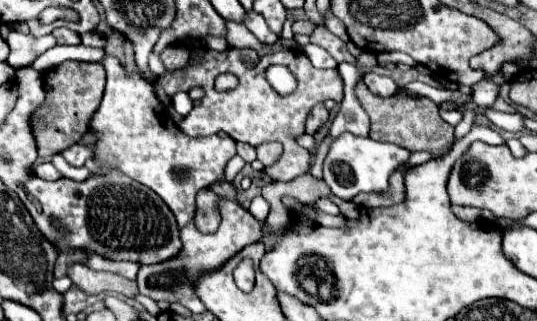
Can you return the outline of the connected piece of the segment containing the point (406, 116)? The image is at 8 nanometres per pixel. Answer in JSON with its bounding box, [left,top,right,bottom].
[356,79,454,156]

